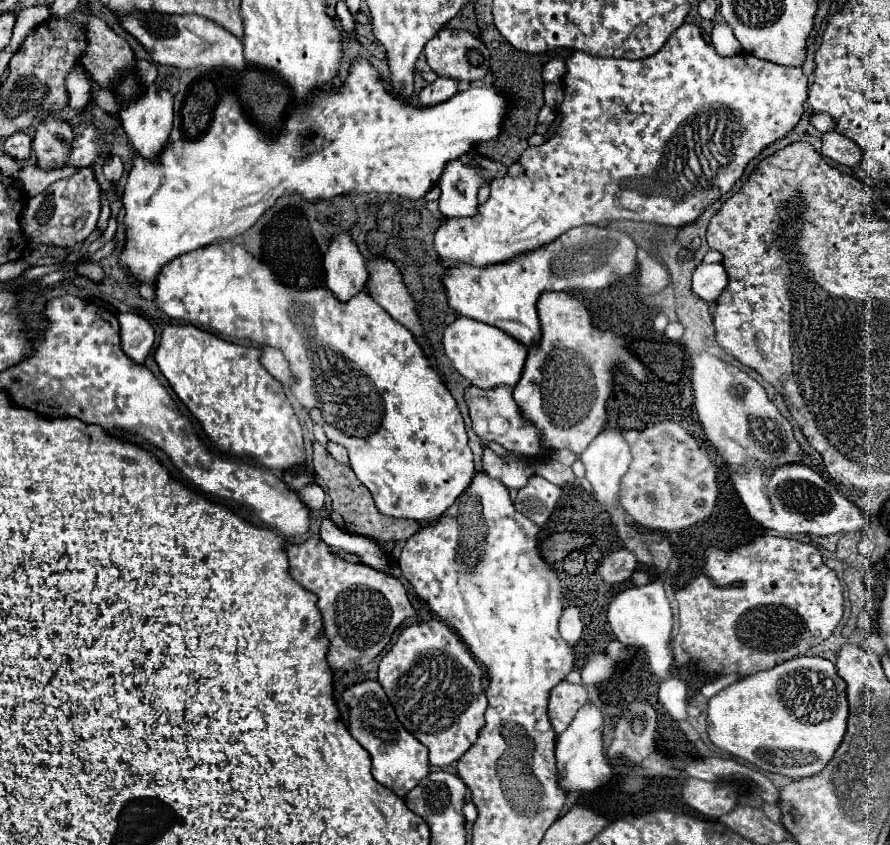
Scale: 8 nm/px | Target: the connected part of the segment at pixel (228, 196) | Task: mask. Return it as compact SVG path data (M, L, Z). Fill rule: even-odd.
M356 59L352 69L350 69L350 75L346 79L346 83L342 87L330 87L328 89L320 89L316 91L316 95L300 109L296 109L282 125L280 133L276 137L266 137L260 127L256 123L252 123L240 109L238 101L234 95L226 93L222 97L222 101L218 103L216 111L214 111L214 117L212 117L212 123L208 127L208 133L200 139L200 141L176 141L176 143L168 143L168 147L164 149L162 153L162 161L160 163L150 163L146 159L142 159L140 155L134 155L134 161L132 161L132 171L128 175L128 183L124 187L124 195L122 195L122 203L124 203L124 209L126 209L126 217L124 217L124 231L126 231L126 239L124 239L124 247L120 251L120 265L130 273L130 283L132 285L152 285L158 277L158 273L162 271L162 267L166 263L170 263L172 259L184 255L184 253L190 253L198 247L206 247L214 241L220 241L220 239L232 239L240 233L244 233L246 229L250 229L256 219L264 213L266 207L274 205L274 201L284 195L284 193L300 193L304 199L308 201L314 201L314 199L328 199L328 197L334 197L334 195L340 195L340 193L350 193L350 191L358 191L358 193L370 193L370 191L378 191L378 193L392 193L392 195L400 195L400 197L406 197L406 199L422 199L438 181L444 165L452 159L460 159L462 155L466 155L476 143L482 143L482 141L494 141L500 137L500 131L504 129L504 119L508 117L508 111L514 107L514 103L510 101L510 97L506 93L500 93L498 87L484 87L484 85L472 85L468 89L462 89L458 91L452 99L440 103L440 107L424 107L420 109L416 103L404 103L402 99L396 99L394 95L388 93L388 87L386 83L380 81L378 77L378 71L366 63L366 61L360 61ZM300 135L306 135L306 145L300 147Z

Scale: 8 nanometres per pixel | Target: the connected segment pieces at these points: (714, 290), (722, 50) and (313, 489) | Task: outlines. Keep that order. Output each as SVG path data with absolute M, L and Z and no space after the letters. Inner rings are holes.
M712 263L712 265L698 265L694 275L692 275L692 291L700 299L712 303L718 299L720 291L726 287L728 277L722 267L722 263Z
M716 23L714 25L714 37L712 37L714 49L718 55L738 55L742 53L740 43L736 43L736 37L732 35L732 29L726 23Z
M308 483L302 489L298 489L298 493L300 493L302 501L311 511L319 511L324 507L324 491L322 491L320 485Z

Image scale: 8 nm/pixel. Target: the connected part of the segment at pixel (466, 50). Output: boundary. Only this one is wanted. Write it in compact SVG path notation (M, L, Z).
M448 27L440 29L432 37L432 41L426 43L424 53L426 53L426 61L434 73L438 73L440 77L454 79L458 83L480 81L490 71L490 51L478 37L474 37L472 33L462 31L462 29L448 29Z

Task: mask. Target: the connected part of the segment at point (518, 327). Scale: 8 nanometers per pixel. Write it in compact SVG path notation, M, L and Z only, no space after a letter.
M584 225L574 227L572 231L560 235L554 243L540 247L536 251L528 251L524 255L518 255L516 259L508 263L500 263L494 267L470 267L470 265L454 265L446 271L444 285L448 289L448 301L450 307L454 307L464 317L474 317L476 321L484 321L488 325L494 325L520 341L526 349L532 349L540 341L540 325L536 315L536 299L542 291L568 291L568 289L602 289L608 287L614 279L624 277L632 273L636 267L636 243L622 231L600 227L600 225Z

